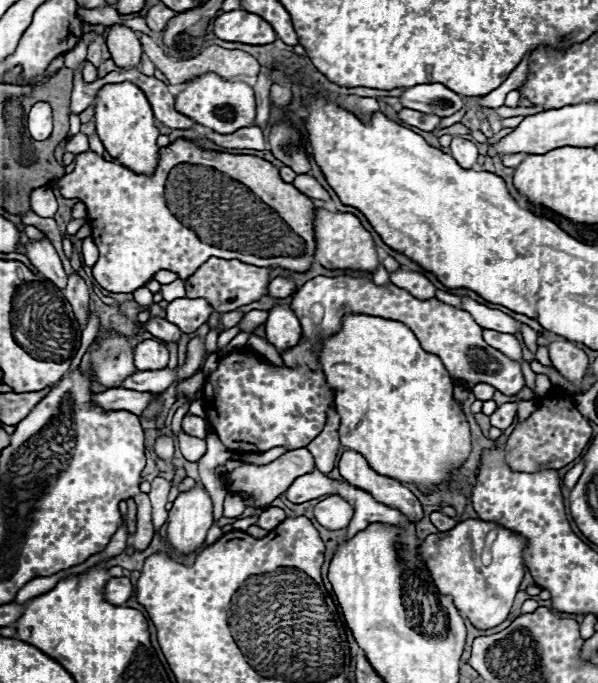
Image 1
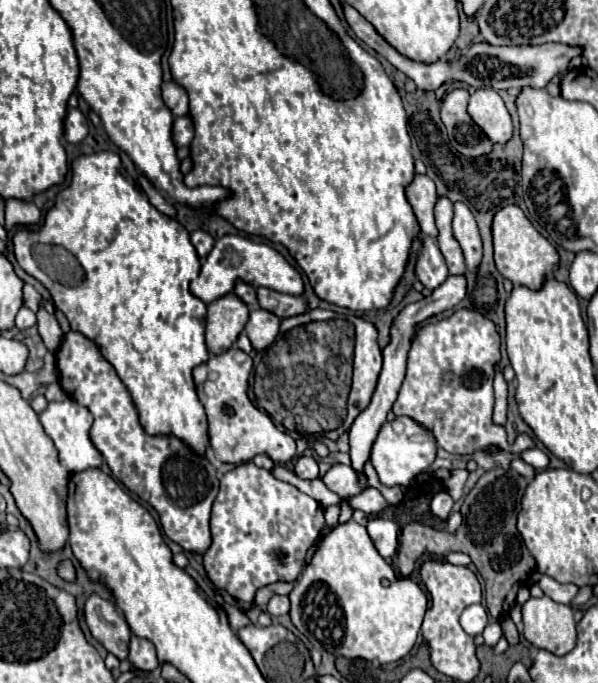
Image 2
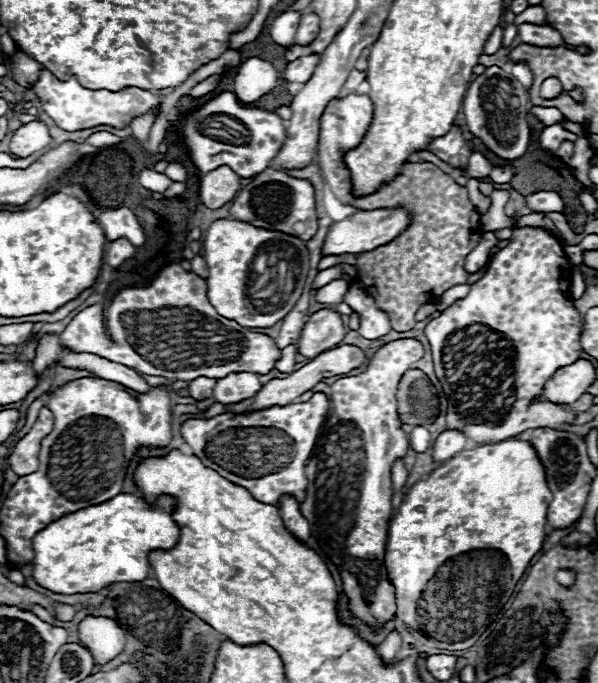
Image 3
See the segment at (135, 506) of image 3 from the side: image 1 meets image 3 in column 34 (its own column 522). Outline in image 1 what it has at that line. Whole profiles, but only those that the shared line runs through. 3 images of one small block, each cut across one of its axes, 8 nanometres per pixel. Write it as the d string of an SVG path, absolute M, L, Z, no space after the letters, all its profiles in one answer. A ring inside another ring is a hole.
M468 518L448 532L430 534L420 544L420 556L432 572L434 584L440 592L454 598L456 608L476 626L494 628L506 620L514 596L524 578L524 550L528 540L498 522Z

